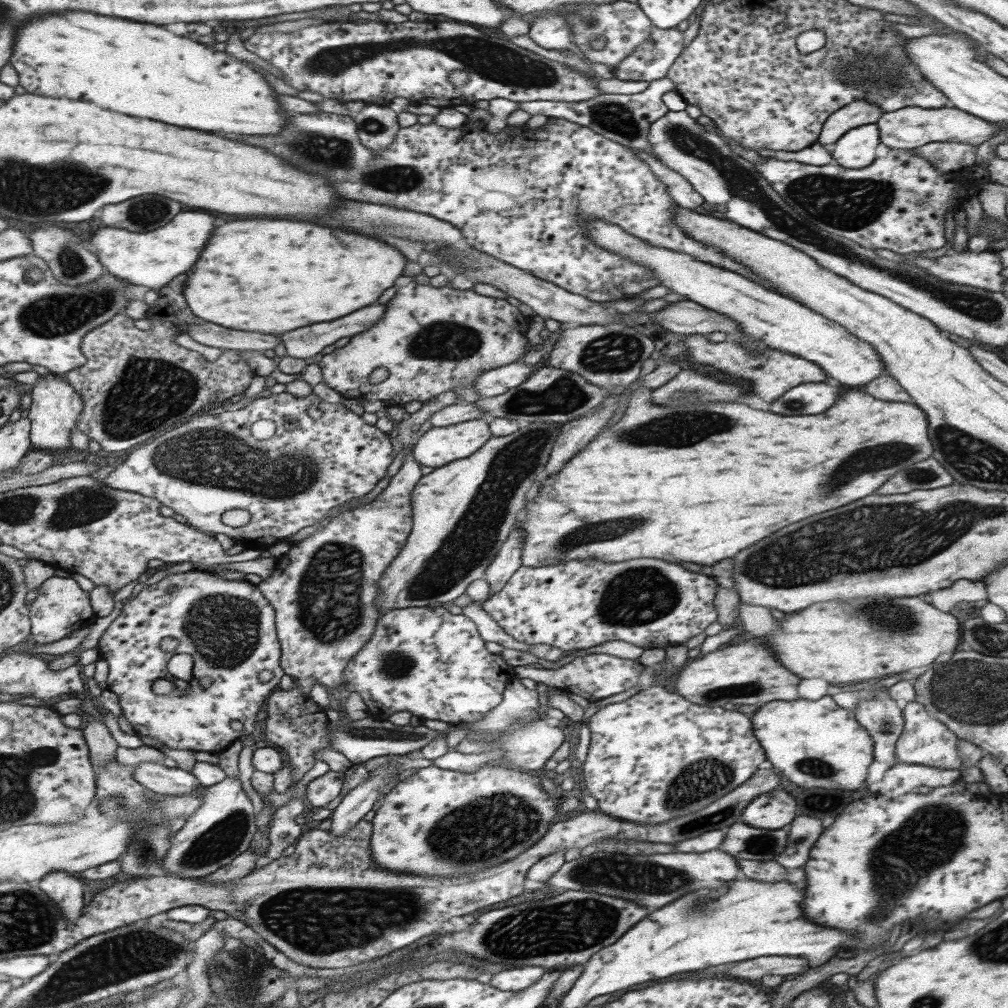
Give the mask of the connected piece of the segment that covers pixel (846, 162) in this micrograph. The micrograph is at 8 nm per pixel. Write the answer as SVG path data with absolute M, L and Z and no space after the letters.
M875 123L847 130L834 143L832 162L846 169L860 169L875 159L875 146L880 138Z

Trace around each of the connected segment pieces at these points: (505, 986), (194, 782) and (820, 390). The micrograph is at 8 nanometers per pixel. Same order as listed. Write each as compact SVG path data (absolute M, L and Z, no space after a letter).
M537 966L503 970L502 972L492 974L488 984L497 990L517 993L518 991L527 989L527 987L531 987L531 985L539 981L544 970L543 967Z
M143 762L136 765L134 777L144 784L149 792L156 794L189 794L200 788L201 782L191 771L169 767L167 762Z
M809 382L799 384L785 394L781 394L777 400L769 404L769 412L781 414L781 416L799 416L799 414L819 414L827 410L835 398L839 388L829 386L825 382Z

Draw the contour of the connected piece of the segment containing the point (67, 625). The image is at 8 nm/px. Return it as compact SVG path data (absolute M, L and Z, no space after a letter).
M53 575L37 591L38 595L30 606L34 642L37 646L59 642L79 629L89 627L97 618L96 612L92 608L90 593L83 590L77 584L77 580L73 580L71 576L59 577Z

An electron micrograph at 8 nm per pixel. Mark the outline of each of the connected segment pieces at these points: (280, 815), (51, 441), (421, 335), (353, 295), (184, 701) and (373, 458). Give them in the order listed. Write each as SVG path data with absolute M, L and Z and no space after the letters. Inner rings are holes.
M293 797L286 805L277 808L277 811L274 814L274 819L272 820L272 825L270 826L270 847L268 854L261 856L257 861L256 866L258 868L263 868L268 864L271 864L274 860L284 856L285 848L287 846L294 845L298 842L298 838L303 835L306 831L304 825L297 824L295 818L300 815L306 815L308 810L308 803L304 797Z
M49 373L40 376L32 386L28 417L32 420L32 444L34 448L63 453L72 450L72 430L77 428L77 421L84 409L83 398L70 383L59 378L59 375Z
M409 282L397 288L395 296L387 302L383 318L379 318L371 330L357 334L349 344L322 357L319 365L323 371L323 382L346 398L380 400L388 405L403 406L411 400L424 403L432 396L451 389L457 397L467 394L472 400L477 400L481 396L476 392L472 395L472 382L476 376L486 370L519 361L527 352L525 333L530 319L505 299L479 295L472 289L459 290L449 285L433 288ZM378 367L386 368L388 372L387 378L379 384L371 382L372 370Z
M237 220L237 222L227 222L221 226L221 230L217 230L217 238L213 238L213 242L209 242L209 250L205 250L201 262L197 262L197 266L189 272L189 286L185 290L185 294L189 294L189 306L193 308L193 312L209 322L227 326L227 328L235 328L235 330L261 330L265 334L271 332L289 332L301 326L309 326L309 324L317 324L317 322L329 322L329 320L337 320L341 316L351 314L353 310L365 308L371 302L377 300L377 296L393 286L393 280L399 278L399 274L405 268L405 258L389 244L373 240L373 238L365 238L361 234L351 234L345 230L333 230L333 228L325 228L325 226L317 226L313 222L293 222L293 220Z
M190 570L184 573L167 574L159 582L143 588L133 600L127 602L127 604L123 606L121 614L113 621L113 624L108 626L108 629L105 631L105 634L102 636L102 639L97 646L97 649L99 650L99 659L105 660L109 666L107 688L118 695L123 715L132 725L132 728L137 734L156 738L161 741L164 746L169 747L169 749L206 752L215 755L227 750L227 748L231 746L231 743L241 738L241 736L255 732L255 724L257 724L259 710L263 708L263 704L266 703L265 700L271 696L271 692L279 686L281 678L286 674L284 667L281 664L282 644L279 642L279 639L275 608L272 606L272 602L262 593L262 590L257 584L249 583L249 581L245 581L243 579L240 581L229 581L219 577L219 575L216 575L215 573ZM171 586L175 586L176 589L174 591L169 590ZM167 636L173 637L179 642L179 645L170 652L164 652L161 650L161 640L163 640L163 638L167 638ZM176 654L190 654L195 659L195 668L191 681L175 678L175 676L169 672L167 666L169 666L169 661ZM265 670L269 670L273 674L273 678L269 679L267 682L261 682L259 674L261 674L261 672L265 672ZM203 678L212 678L212 684L204 688L201 686L201 680L203 680ZM159 679L175 681L176 689L174 692L167 696L155 694L153 685L155 684L155 681ZM235 720L243 724L242 729L233 730L233 728L231 728L231 724L233 724Z
M285 391L248 398L245 405L226 406L225 411L217 415L197 415L164 435L154 437L143 448L135 449L123 462L118 461L116 469L104 479L111 488L156 497L165 507L184 516L189 525L203 533L226 535L234 544L245 548L264 548L265 545L269 548L301 532L303 528L317 524L333 508L351 500L369 497L369 490L377 484L377 480L383 480L391 460L391 444L387 433L383 434L375 425L367 424L361 415L342 404L323 402L315 392L301 398ZM311 406L322 411L322 416L317 420L309 416ZM261 418L273 420L279 426L271 440L257 440L251 434L251 426ZM290 418L297 419L299 426L285 430L283 426ZM235 509L250 513L251 519L247 525L233 528L221 522L225 512Z

